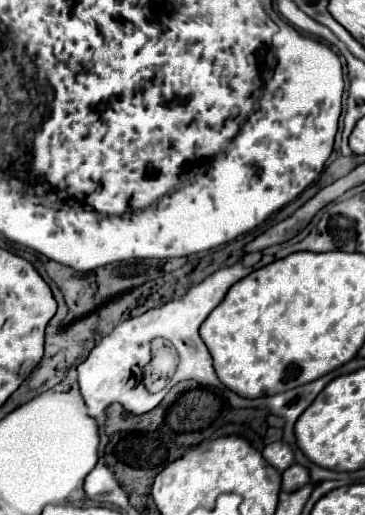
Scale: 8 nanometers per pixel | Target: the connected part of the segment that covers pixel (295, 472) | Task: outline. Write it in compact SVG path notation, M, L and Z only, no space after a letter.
M292 465L282 473L282 491L298 491L310 481L308 469L302 465Z

